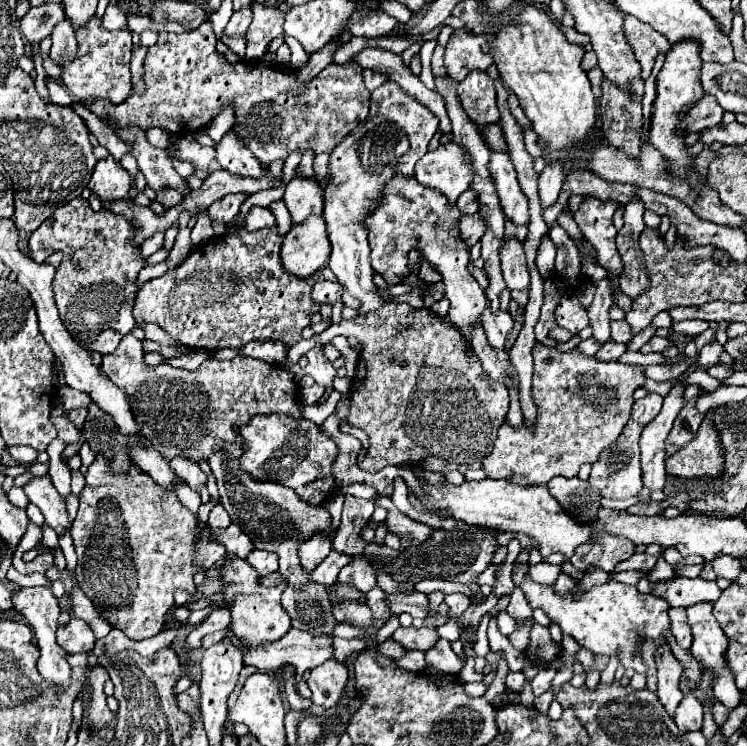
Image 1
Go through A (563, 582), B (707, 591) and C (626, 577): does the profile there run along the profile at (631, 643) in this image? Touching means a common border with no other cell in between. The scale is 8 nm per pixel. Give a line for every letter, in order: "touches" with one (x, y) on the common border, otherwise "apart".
A: touches (558, 593)
B: touches (661, 598)
C: touches (622, 582)

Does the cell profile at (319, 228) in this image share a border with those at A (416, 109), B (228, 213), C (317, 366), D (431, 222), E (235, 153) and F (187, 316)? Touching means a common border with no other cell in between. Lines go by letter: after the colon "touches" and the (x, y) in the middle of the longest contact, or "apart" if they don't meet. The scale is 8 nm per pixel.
A: touches (327, 238)
B: apart
C: apart
D: apart
E: apart
F: touches (282, 266)

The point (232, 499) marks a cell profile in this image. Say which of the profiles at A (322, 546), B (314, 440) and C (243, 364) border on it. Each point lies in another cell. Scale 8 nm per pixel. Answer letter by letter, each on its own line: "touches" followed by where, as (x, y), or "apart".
A: touches (311, 537)
B: touches (255, 478)
C: touches (224, 448)

